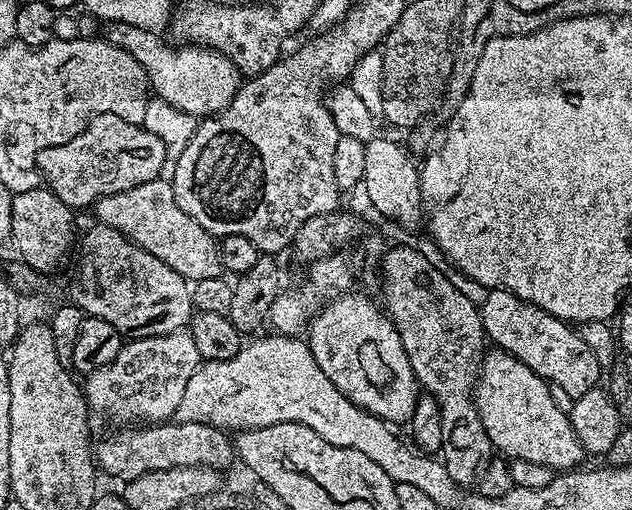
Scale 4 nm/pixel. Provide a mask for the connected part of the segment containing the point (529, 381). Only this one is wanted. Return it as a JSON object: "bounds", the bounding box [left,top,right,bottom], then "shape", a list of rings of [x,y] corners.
{"bounds":[474,352,585,471],"shape":[[[492,352],[483,354],[482,376],[475,386],[474,400],[493,450],[512,461],[526,459],[526,463],[538,463],[553,471],[575,470],[579,466],[576,464],[585,460],[584,445],[574,435],[572,418],[565,406],[563,409],[552,398],[549,382],[514,355]]]}

